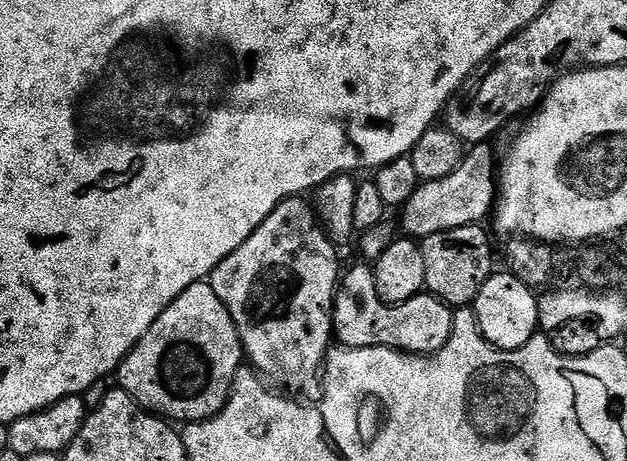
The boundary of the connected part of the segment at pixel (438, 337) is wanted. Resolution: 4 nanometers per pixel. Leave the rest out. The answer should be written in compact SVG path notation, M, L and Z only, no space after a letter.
M372 266L353 267L340 276L333 304L333 329L336 342L345 347L394 347L397 351L432 357L449 344L454 322L454 308L428 293L393 306L384 303L377 292L377 276Z

